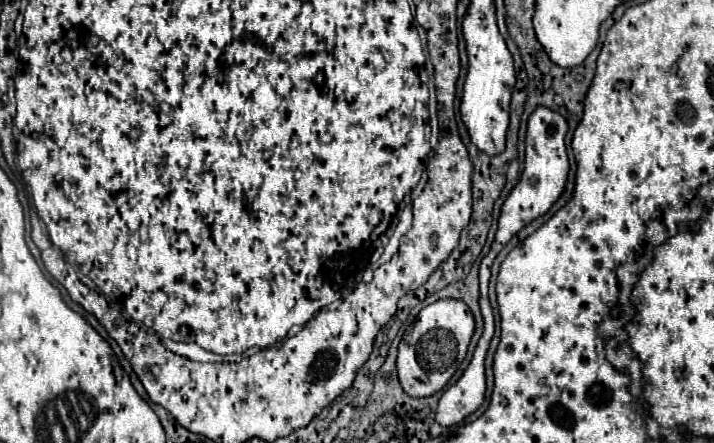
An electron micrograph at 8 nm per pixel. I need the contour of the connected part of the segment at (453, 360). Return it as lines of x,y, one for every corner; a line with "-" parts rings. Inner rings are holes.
440,299
424,307
398,347
396,367
402,389
410,397
430,397
440,391
464,361
472,333
474,317
464,301

